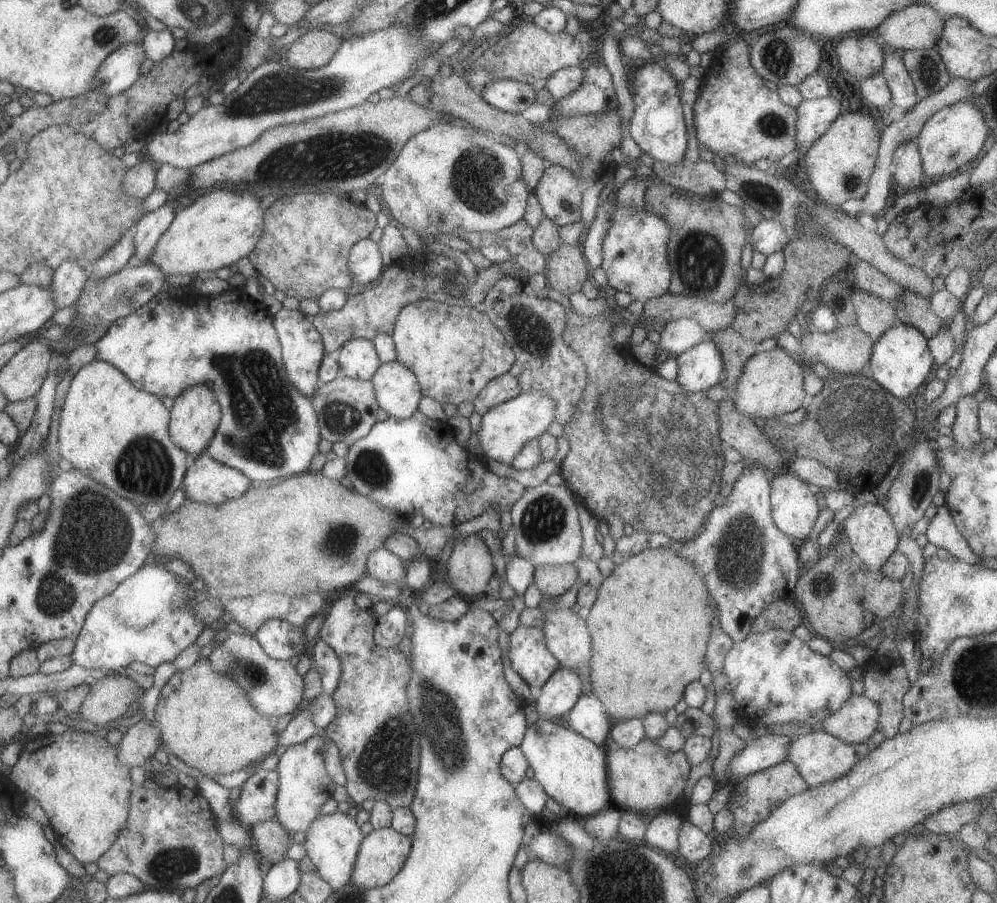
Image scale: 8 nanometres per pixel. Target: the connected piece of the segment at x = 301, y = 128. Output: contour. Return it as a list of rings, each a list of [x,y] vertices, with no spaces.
[[[406,94],[391,99],[380,99],[377,103],[361,103],[346,109],[330,112],[320,117],[300,123],[289,123],[262,132],[250,145],[236,148],[217,158],[189,168],[191,176],[186,185],[197,188],[239,189],[261,186],[267,188],[299,188],[317,186],[323,192],[336,192],[348,196],[353,190],[365,190],[376,183],[379,175],[397,158],[401,147],[418,132],[429,128],[433,123],[445,122],[443,114],[433,109],[415,104]]]

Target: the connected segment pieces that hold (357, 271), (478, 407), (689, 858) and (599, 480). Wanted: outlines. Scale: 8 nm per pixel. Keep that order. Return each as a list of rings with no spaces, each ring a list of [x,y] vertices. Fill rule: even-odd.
[[[369,239],[358,240],[348,252],[348,269],[353,284],[370,284],[383,272],[378,244]]]
[[[508,371],[492,378],[479,391],[479,394],[472,400],[474,412],[480,416],[490,408],[515,398],[521,392],[518,377],[512,376]]]
[[[688,820],[683,821],[678,832],[678,852],[687,862],[691,862],[691,866],[695,866],[713,852],[712,838]]]
[[[571,310],[566,314],[565,328],[562,334],[564,343],[582,360],[586,368],[587,382],[583,389],[581,400],[576,404],[573,416],[563,425],[562,436],[568,440],[569,450],[564,459],[560,462],[560,476],[563,482],[567,483],[568,489],[575,496],[575,499],[581,503],[591,515],[593,515],[600,524],[603,516],[617,515],[624,523],[637,531],[644,532],[663,532],[674,541],[684,541],[695,536],[700,531],[705,516],[715,507],[713,500],[718,496],[720,470],[724,465],[722,450],[723,444],[718,437],[718,408],[717,402],[710,401],[704,392],[688,393],[680,387],[680,384],[673,380],[661,378],[655,371],[648,369],[645,365],[637,363],[630,354],[630,346],[618,345],[609,333],[615,325],[607,317],[584,317],[579,316]]]

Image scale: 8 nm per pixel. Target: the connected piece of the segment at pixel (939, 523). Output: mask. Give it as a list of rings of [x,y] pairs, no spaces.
[[[945,505],[936,507],[936,513],[929,519],[928,527],[925,531],[926,540],[937,548],[943,548],[953,557],[965,561],[969,565],[981,565],[981,559],[967,546],[965,539],[960,535],[959,530],[954,525],[949,509]]]

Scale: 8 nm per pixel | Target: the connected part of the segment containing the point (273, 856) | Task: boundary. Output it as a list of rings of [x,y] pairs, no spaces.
[[[266,820],[249,828],[254,847],[259,855],[267,857],[270,864],[278,863],[285,858],[290,847],[288,832],[276,820]]]

